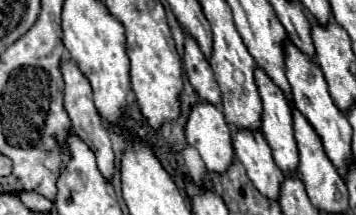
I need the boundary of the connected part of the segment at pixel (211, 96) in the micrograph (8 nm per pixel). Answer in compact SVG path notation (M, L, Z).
M185 35L185 55L183 55L185 73L195 87L201 101L209 101L213 105L221 103L221 91L215 81L213 69L207 61L207 57L201 53L197 41L191 35Z

